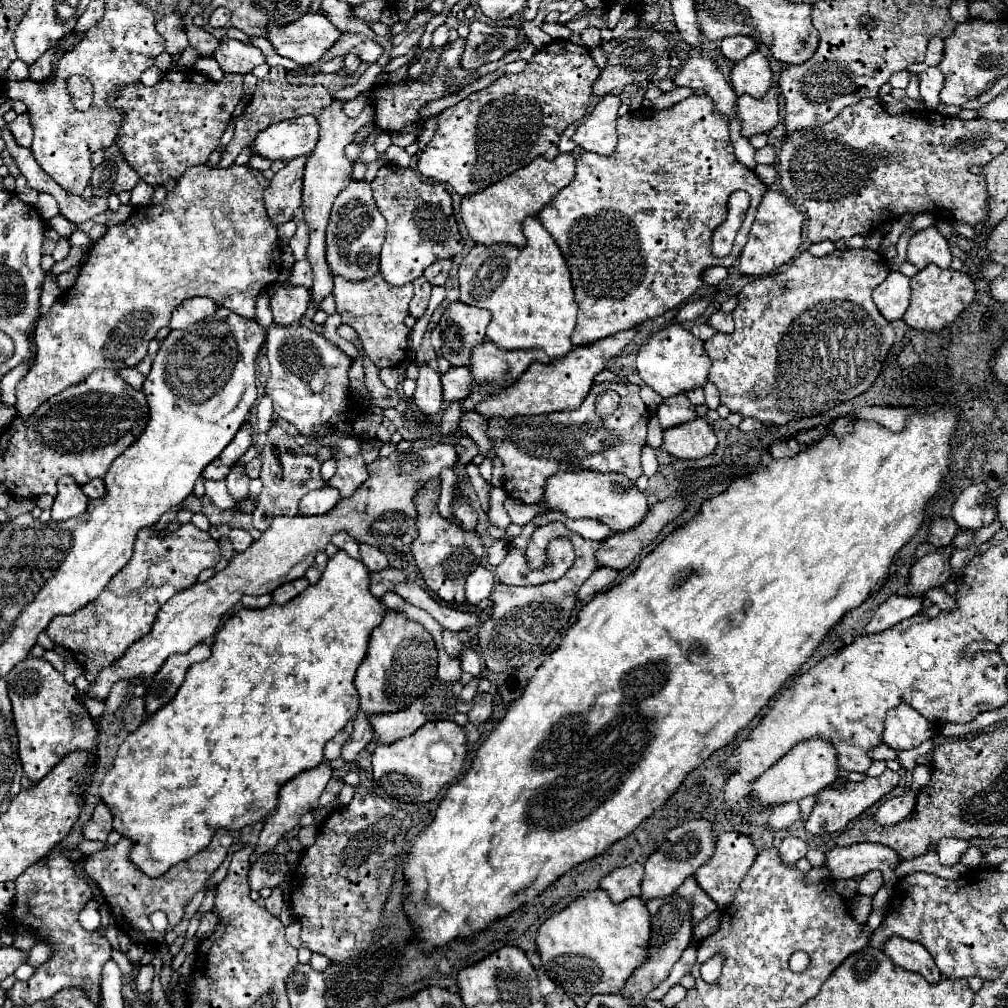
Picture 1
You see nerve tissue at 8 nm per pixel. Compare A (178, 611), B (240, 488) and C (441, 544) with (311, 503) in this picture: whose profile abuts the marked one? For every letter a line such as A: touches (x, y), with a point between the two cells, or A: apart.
A: touches (321, 513)
B: apart
C: apart

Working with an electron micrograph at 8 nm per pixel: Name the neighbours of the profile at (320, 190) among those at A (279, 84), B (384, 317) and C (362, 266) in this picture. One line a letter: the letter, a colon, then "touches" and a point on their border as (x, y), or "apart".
A: touches (326, 108)
B: touches (333, 285)
C: touches (326, 228)

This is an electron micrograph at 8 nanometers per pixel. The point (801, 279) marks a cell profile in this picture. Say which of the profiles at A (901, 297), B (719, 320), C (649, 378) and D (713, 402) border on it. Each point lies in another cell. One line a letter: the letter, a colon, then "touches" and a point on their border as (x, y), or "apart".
A: touches (874, 302)
B: touches (733, 326)
C: touches (709, 358)
D: touches (717, 390)

